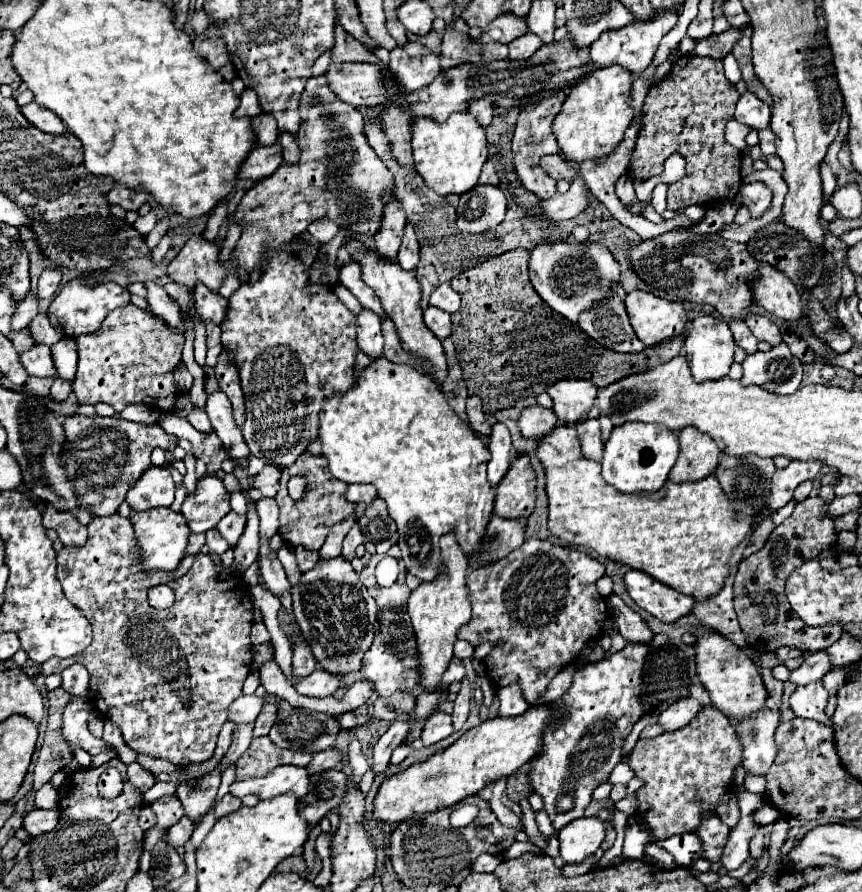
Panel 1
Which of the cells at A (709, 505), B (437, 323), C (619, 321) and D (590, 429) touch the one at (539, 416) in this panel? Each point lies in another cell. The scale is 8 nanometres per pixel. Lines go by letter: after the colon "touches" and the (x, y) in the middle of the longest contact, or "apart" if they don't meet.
A: touches (548, 432)
B: apart
C: apart
D: apart

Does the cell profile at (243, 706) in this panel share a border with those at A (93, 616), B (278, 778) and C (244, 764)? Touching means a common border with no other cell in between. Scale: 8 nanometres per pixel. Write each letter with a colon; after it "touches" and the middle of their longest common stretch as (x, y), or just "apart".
A: touches (230, 704)
B: apart
C: apart

